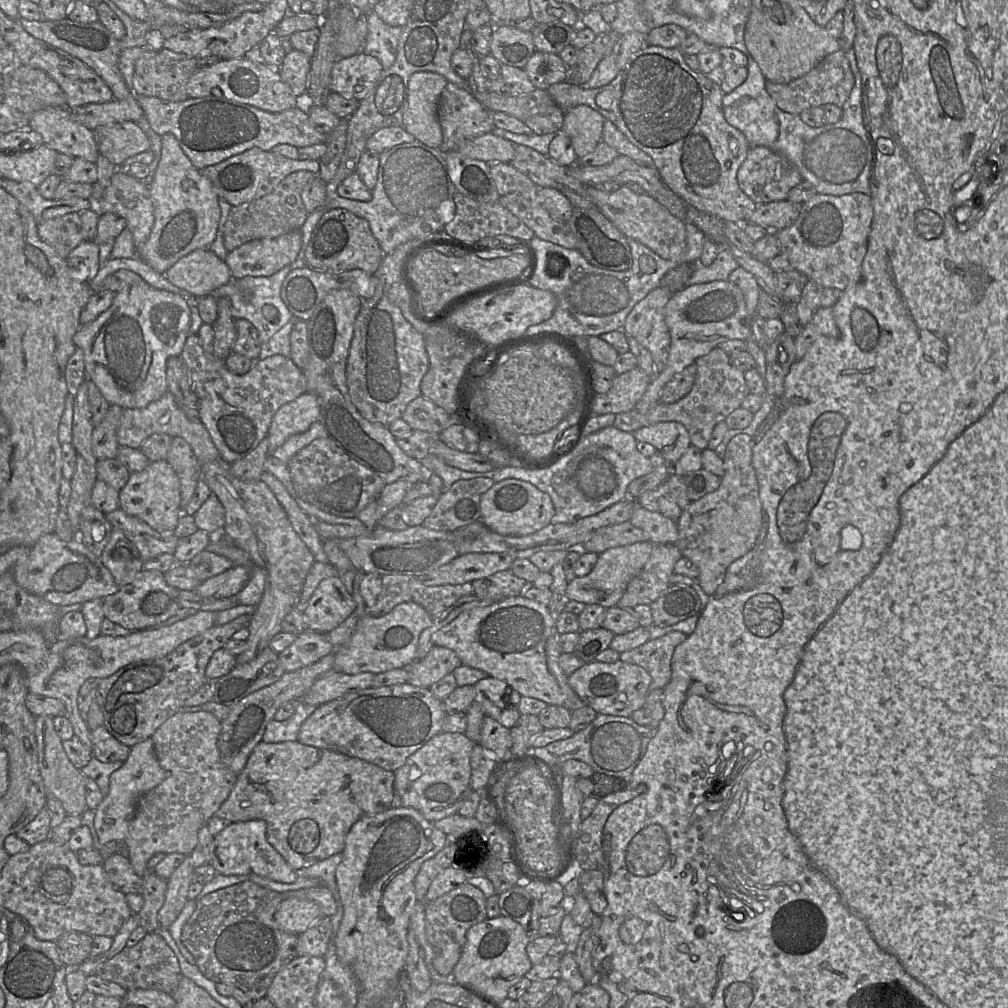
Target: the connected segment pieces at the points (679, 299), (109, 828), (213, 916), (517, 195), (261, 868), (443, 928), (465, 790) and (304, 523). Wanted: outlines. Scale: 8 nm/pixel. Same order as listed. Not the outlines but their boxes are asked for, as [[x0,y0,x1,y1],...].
[[634,280,752,413],[94,737,166,845],[181,881,298,1001],[490,162,576,249],[210,819,298,883],[426,881,487,976],[394,732,476,822],[260,471,328,563]]

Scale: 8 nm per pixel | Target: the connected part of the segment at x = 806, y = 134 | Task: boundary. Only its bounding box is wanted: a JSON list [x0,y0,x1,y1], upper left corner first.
[723,48,873,196]

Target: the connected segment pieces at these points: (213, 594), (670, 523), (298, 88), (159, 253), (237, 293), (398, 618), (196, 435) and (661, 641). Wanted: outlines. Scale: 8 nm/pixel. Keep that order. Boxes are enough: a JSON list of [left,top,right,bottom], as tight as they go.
[[195,565,251,598],[629,505,677,544],[279,50,311,106],[137,134,221,274],[211,206,328,344],[334,571,434,674],[117,391,221,465],[620,631,686,691]]

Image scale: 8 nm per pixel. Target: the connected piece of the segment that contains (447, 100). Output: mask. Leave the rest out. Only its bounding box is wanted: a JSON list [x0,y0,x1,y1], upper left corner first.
[437,82,494,149]

